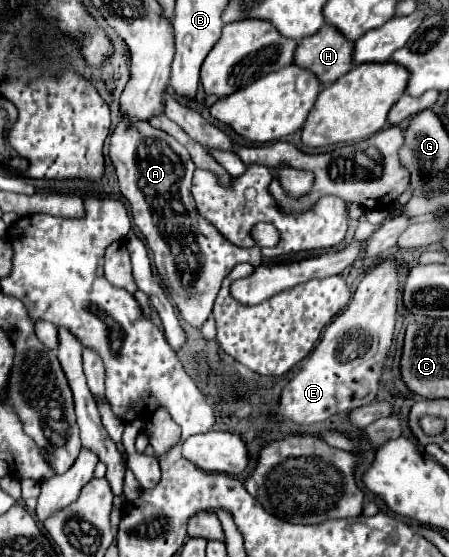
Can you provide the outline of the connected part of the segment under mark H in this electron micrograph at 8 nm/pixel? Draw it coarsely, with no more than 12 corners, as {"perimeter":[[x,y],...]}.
{"perimeter":[[334,27],[298,43],[294,61],[326,87],[350,71],[354,43]]}

